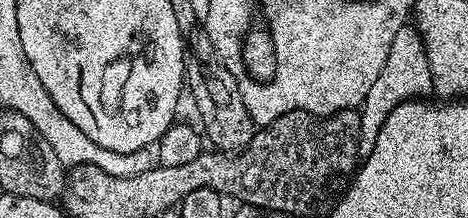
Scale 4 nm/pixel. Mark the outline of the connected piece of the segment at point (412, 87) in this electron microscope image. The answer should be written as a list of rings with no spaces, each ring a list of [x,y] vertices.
[[[413,25],[402,26],[392,40],[392,49],[388,51],[388,60],[384,60],[380,76],[376,76],[372,89],[368,91],[368,96],[360,107],[362,139],[358,145],[359,155],[365,156],[372,152],[380,128],[388,112],[392,112],[392,108],[396,108],[402,102],[425,99],[433,89],[432,72],[428,68],[428,52],[424,52],[424,40]]]

